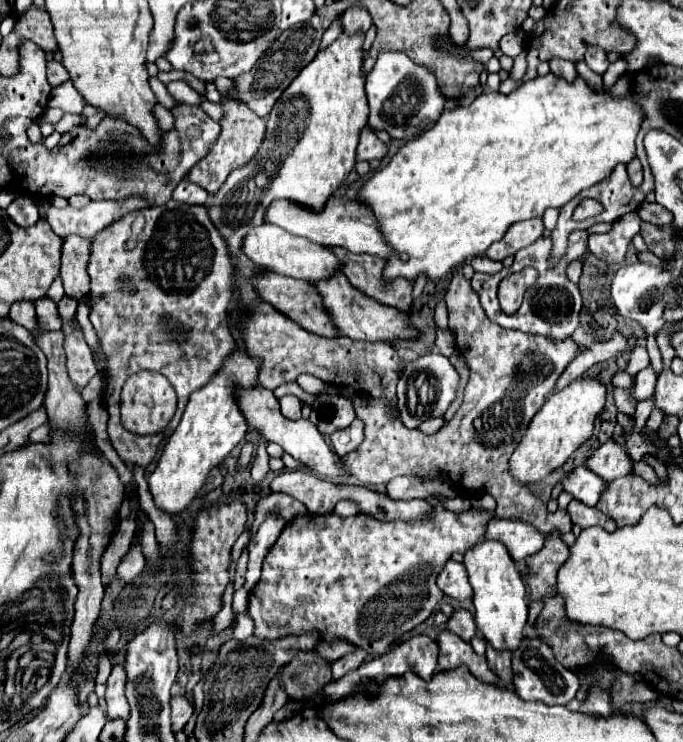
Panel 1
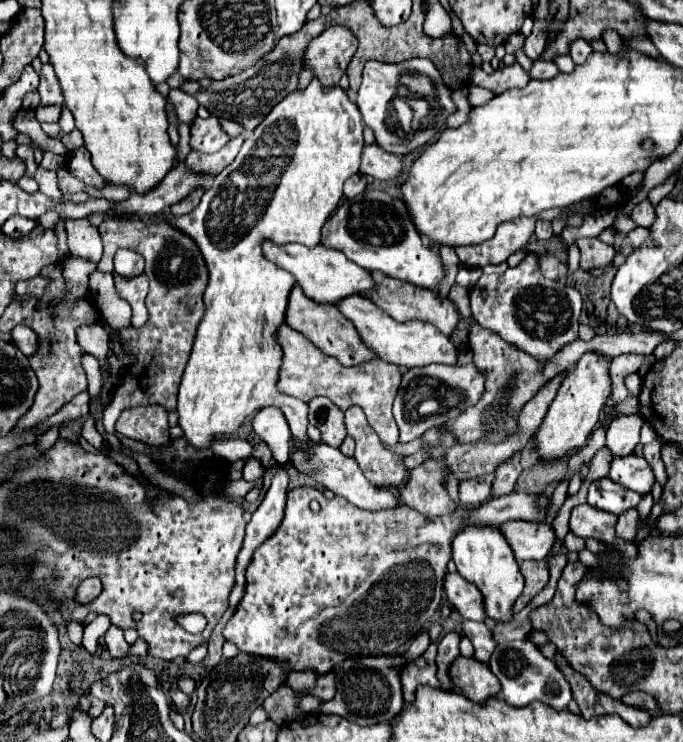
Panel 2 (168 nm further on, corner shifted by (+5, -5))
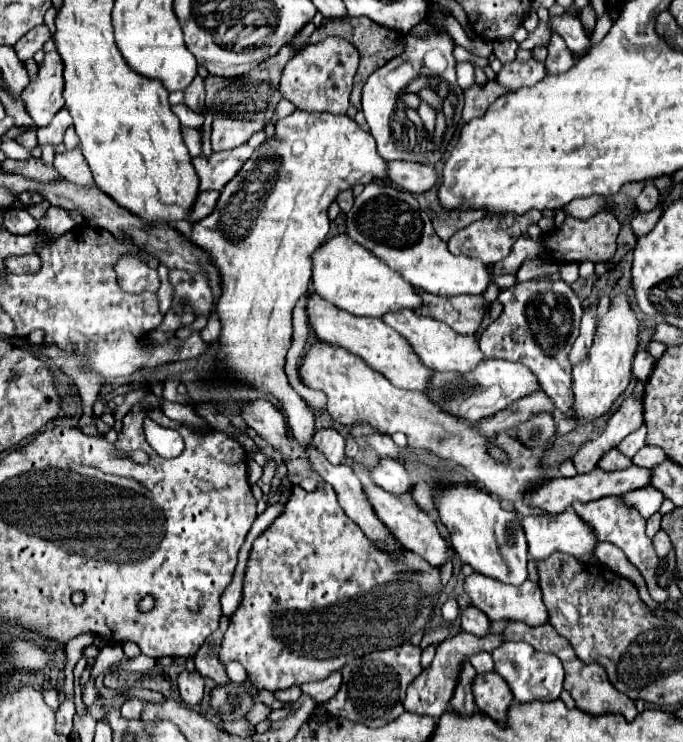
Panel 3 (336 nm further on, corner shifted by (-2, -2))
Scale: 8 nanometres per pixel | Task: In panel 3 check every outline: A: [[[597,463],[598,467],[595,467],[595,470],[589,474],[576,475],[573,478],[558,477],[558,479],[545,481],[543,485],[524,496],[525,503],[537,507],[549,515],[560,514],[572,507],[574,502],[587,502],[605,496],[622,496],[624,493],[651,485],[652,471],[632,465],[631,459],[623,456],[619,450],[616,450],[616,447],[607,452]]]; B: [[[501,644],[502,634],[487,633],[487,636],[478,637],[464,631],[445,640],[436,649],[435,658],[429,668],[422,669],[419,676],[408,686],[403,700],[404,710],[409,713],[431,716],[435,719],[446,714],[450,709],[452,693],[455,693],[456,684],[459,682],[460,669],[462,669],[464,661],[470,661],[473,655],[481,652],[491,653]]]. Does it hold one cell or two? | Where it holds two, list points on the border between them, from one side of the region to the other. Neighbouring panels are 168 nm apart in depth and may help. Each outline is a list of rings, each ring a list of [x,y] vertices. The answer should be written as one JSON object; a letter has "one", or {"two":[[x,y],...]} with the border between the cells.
{"A":{"two":[[632,465],[614,471],[598,468]]},"B":"one"}

